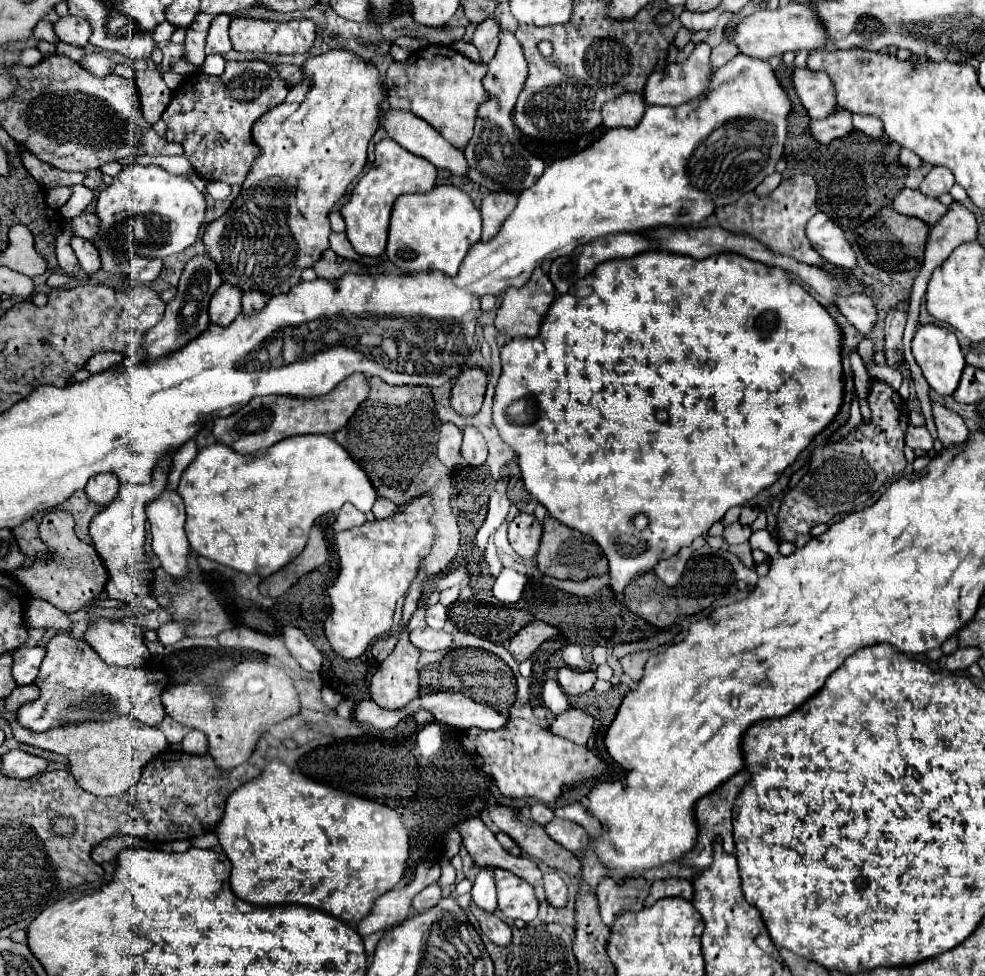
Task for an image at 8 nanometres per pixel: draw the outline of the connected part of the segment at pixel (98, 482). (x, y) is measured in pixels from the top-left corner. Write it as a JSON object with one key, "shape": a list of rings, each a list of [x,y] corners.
{"shape":[[[100,473],[88,481],[84,491],[90,501],[98,505],[108,505],[116,497],[118,487],[120,487],[120,481],[114,473]]]}

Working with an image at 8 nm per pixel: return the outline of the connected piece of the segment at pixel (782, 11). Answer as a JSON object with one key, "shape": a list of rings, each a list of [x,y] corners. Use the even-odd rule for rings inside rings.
{"shape":[[[788,3],[778,9],[766,9],[760,13],[754,13],[750,17],[740,19],[740,23],[734,25],[734,29],[728,35],[728,41],[734,43],[740,53],[754,57],[754,59],[770,59],[776,55],[782,55],[786,51],[814,51],[822,49],[826,43],[826,33],[818,25],[818,17],[812,7],[800,5],[800,3]]]}

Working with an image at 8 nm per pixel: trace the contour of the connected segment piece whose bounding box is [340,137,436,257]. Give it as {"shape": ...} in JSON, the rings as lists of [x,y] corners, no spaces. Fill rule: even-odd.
{"shape":[[[382,139],[376,145],[376,159],[370,171],[358,181],[352,191],[350,201],[340,209],[346,219],[346,235],[352,247],[366,257],[380,257],[386,249],[386,235],[388,235],[388,219],[392,205],[398,195],[402,193],[428,193],[436,185],[436,167],[428,165],[422,157],[408,153],[404,147],[396,145],[392,139]]]}

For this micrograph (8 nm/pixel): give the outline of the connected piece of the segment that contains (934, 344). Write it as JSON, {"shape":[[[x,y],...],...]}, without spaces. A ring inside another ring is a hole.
{"shape":[[[922,325],[918,327],[914,339],[912,339],[912,355],[916,363],[922,369],[922,375],[926,377],[928,385],[938,393],[938,395],[952,395],[958,387],[962,369],[966,365],[964,355],[960,351],[960,343],[956,335],[946,329],[946,327],[936,327],[936,325]]]}

